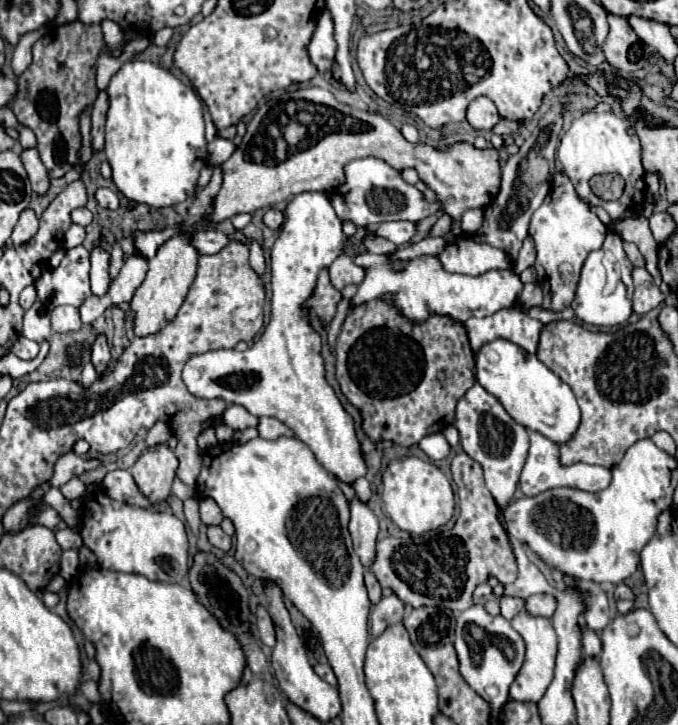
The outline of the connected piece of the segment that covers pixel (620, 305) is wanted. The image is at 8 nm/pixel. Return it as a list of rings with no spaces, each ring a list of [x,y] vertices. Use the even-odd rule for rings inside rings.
[[[599,249],[599,251],[593,251],[587,259],[585,259],[585,265],[581,269],[581,277],[579,277],[579,285],[577,285],[577,291],[575,291],[575,299],[571,303],[573,311],[575,311],[575,317],[589,323],[589,325],[603,325],[603,327],[615,327],[615,325],[623,325],[627,323],[627,319],[631,317],[631,299],[627,295],[627,289],[623,283],[617,285],[617,289],[613,293],[607,293],[605,287],[607,287],[607,269],[603,265],[603,257],[605,257],[605,251]]]

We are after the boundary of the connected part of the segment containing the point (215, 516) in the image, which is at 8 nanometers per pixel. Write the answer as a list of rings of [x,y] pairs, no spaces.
[[[201,497],[199,501],[199,511],[201,511],[201,521],[205,525],[219,525],[223,521],[223,515],[221,515],[221,509],[219,505],[211,499],[211,497]]]

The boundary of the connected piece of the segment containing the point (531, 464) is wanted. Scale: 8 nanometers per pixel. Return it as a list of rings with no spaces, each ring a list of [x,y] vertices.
[[[531,431],[529,437],[531,437],[529,457],[527,457],[527,463],[523,467],[521,481],[519,481],[519,487],[521,487],[525,497],[537,497],[539,493],[555,489],[555,487],[571,487],[571,489],[595,493],[595,491],[601,491],[609,485],[609,481],[611,481],[609,469],[599,467],[599,465],[587,465],[587,463],[575,463],[571,467],[563,467],[559,463],[559,445],[557,443],[553,443],[551,439],[547,439],[541,433],[535,433],[535,431]]]

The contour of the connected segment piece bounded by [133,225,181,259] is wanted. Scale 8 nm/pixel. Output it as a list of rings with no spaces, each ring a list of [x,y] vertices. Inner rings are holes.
[[[181,225],[165,227],[163,231],[135,231],[135,241],[133,241],[133,245],[135,245],[135,249],[137,249],[137,255],[141,255],[143,259],[155,257],[159,245],[165,243],[169,237],[173,237],[179,229],[181,229]]]

